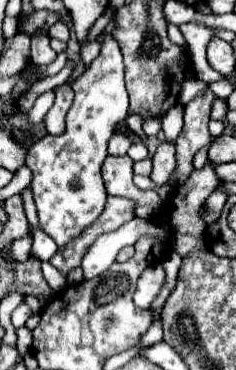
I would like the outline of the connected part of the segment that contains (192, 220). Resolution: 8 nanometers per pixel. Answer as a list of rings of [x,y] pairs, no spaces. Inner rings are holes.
[[[208,163],[202,171],[192,171],[190,179],[182,185],[182,193],[172,205],[172,231],[188,233],[194,237],[202,237],[206,223],[200,217],[200,207],[206,203],[210,193],[216,189],[220,181],[216,181],[214,165]]]

